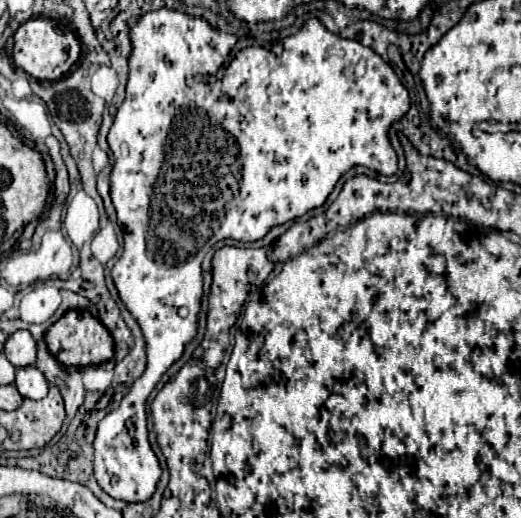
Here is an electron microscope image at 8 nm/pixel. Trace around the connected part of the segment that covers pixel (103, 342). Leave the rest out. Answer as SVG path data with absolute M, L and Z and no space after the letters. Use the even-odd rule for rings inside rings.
M66 311L44 335L50 353L66 367L70 365L78 365L78 367L86 367L86 365L98 365L104 361L110 361L114 357L114 339L108 333L108 329L102 325L100 319L96 319L90 311Z

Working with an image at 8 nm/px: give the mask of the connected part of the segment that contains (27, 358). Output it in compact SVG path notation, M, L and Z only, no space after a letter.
M16 331L4 345L4 355L14 367L26 367L36 363L36 341L30 331Z

